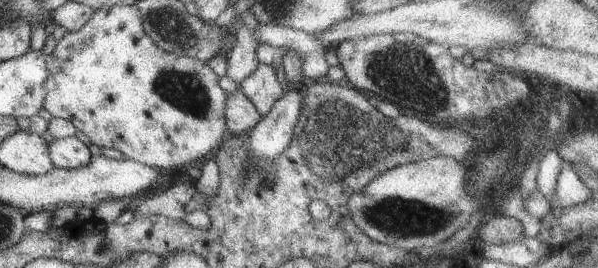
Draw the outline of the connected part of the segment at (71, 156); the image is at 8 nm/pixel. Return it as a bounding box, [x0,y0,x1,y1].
[49,136,91,169]

